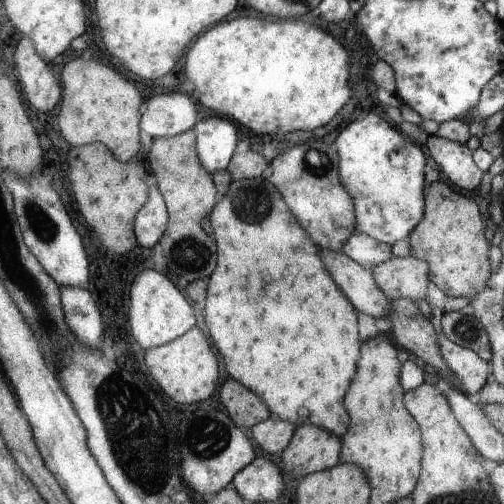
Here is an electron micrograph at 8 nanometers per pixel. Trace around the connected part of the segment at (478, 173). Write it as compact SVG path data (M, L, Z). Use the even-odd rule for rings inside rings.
M429 135L424 145L433 165L442 170L452 184L462 190L474 190L480 184L483 170L475 162L474 152L465 144Z

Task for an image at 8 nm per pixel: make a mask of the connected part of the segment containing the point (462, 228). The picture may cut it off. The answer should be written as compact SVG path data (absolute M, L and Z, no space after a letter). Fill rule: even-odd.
M444 182L428 184L425 195L426 214L420 226L407 238L411 255L428 263L432 280L448 296L475 297L487 288L493 273L488 260L490 246L484 238L486 228L482 214L470 196L456 192Z

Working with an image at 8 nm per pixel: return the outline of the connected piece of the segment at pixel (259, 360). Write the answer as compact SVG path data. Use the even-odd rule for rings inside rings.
M262 177L255 179L232 181L227 193L220 197L218 204L212 209L212 228L216 238L220 238L220 266L216 266L216 274L208 278L208 296L206 296L206 306L204 306L204 318L206 318L206 328L212 338L216 338L216 346L220 346L220 354L224 354L224 368L232 378L238 382L244 382L244 386L252 386L256 394L264 394L264 402L272 406L272 414L290 422L300 424L314 424L314 426L324 426L326 430L336 430L336 434L344 434L350 426L350 418L346 414L346 408L342 404L348 384L356 376L356 360L360 356L360 336L358 336L358 316L356 308L352 302L340 292L340 288L334 284L332 276L328 274L324 260L320 256L320 248L312 238L308 238L308 230L298 224L296 218L278 190L272 183Z

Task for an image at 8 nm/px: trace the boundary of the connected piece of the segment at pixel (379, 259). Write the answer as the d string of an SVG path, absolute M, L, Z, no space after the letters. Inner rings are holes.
M358 232L347 240L342 252L371 271L394 257L392 245L378 242L366 233Z

